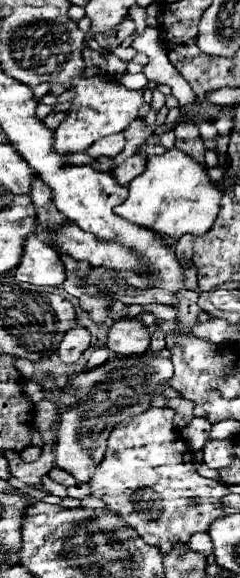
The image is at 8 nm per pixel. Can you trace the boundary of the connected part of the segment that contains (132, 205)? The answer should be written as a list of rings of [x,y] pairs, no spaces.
[[[171,148],[159,156],[147,156],[145,170],[131,180],[129,196],[115,208],[115,214],[163,234],[165,240],[173,244],[183,234],[203,236],[217,218],[221,196],[221,188],[209,178],[205,166],[195,162],[179,148]]]

